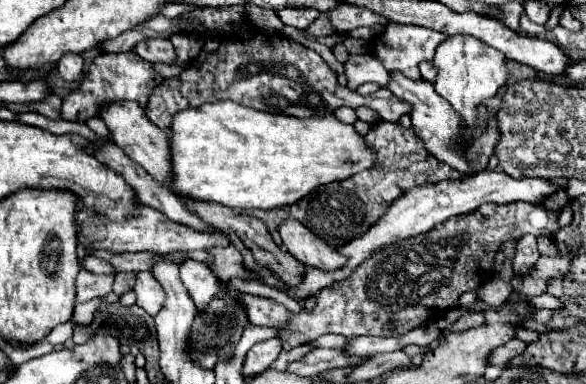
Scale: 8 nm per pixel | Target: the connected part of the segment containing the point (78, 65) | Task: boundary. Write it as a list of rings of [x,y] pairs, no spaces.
[[[66,53],[62,55],[62,59],[56,63],[60,75],[64,77],[64,81],[76,81],[80,79],[82,75],[82,67],[84,67],[84,59],[82,55],[76,55],[76,53]]]

